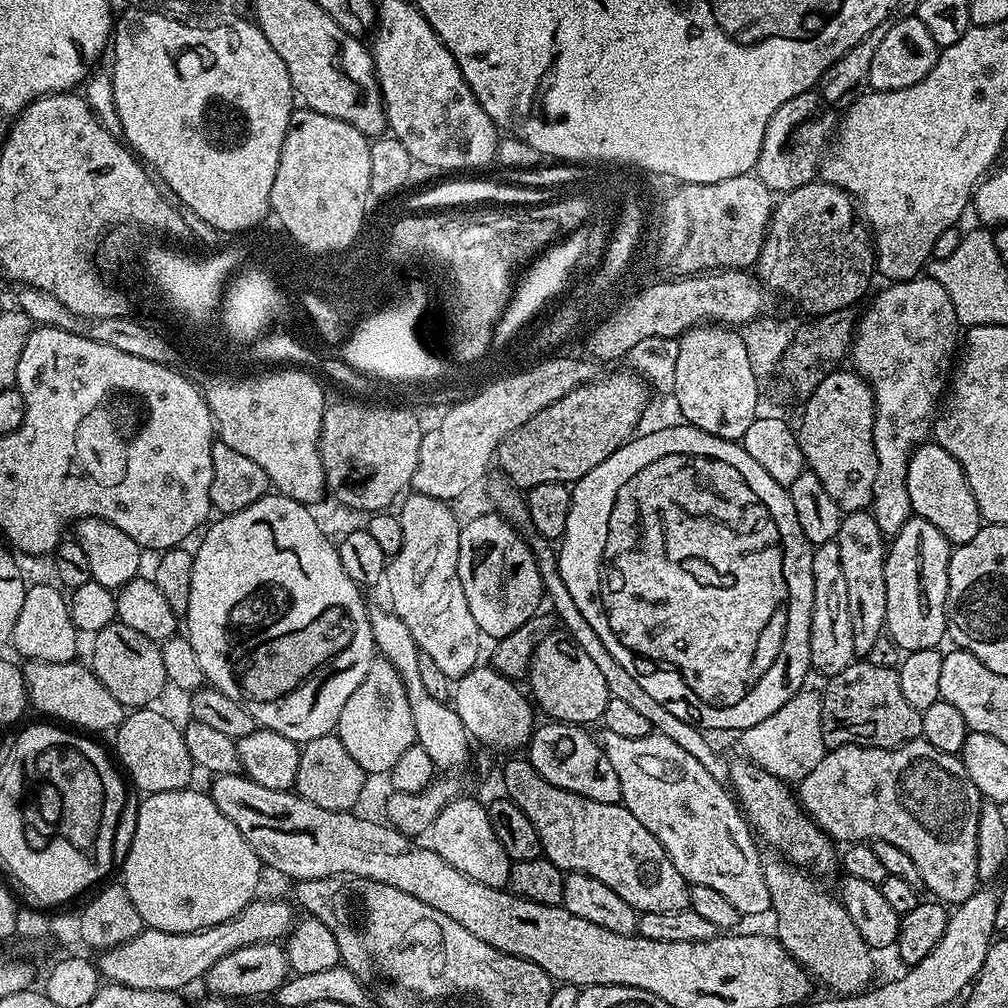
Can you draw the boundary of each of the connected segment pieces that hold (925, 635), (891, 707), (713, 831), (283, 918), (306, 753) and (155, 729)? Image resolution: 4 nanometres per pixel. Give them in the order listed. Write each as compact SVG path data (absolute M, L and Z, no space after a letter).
M915 514L908 517L908 521L902 526L902 530L898 530L896 535L891 537L890 543L886 548L884 558L884 573L886 574L886 618L884 619L884 627L887 635L892 635L892 640L898 647L904 648L905 653L917 652L918 650L926 650L927 648L935 648L945 639L948 630L948 557L950 555L950 545L948 539L938 530L938 526L930 526L928 520L923 520L921 516Z
M854 662L850 666L846 666L846 670L842 670L842 674L831 677L831 679L825 683L828 685L822 688L822 734L824 735L825 745L827 745L829 749L840 748L843 744L862 744L865 748L896 748L899 744L921 739L921 709L910 706L910 702L906 702L906 697L902 694L902 682L900 681L899 671L897 671L895 667L887 668L884 664L864 663L868 662Z
M604 732L602 743L606 758L610 758L610 766L614 766L614 774L618 774L624 807L638 818L638 822L642 822L642 826L646 826L646 830L650 830L650 834L654 834L654 838L658 838L670 862L674 862L674 870L678 870L689 885L710 886L710 890L718 890L718 894L723 894L740 911L741 917L767 913L772 907L772 899L762 874L761 849L756 848L757 837L733 793L714 782L710 772L693 754L682 750L668 737L653 734L642 738L622 738L619 734Z
M254 898L233 918L218 926L203 928L197 932L163 932L145 927L143 932L130 938L122 946L103 949L99 953L98 967L105 981L121 984L134 990L151 992L175 992L187 984L199 981L226 954L234 954L242 946L271 944L287 937L294 927L294 915L288 904L280 900Z
M335 734L314 738L302 745L294 791L296 795L306 798L306 802L314 802L314 806L322 806L322 810L351 812L357 807L355 804L364 792L364 780L366 773L362 766L358 766L354 758L350 758L346 746L342 746Z
M140 706L129 711L115 729L116 752L120 755L119 763L124 763L123 771L128 771L127 779L141 788L141 793L169 792L187 788L193 783L194 765L190 750L186 750L184 733L181 725L175 724L168 716L155 712L155 707Z

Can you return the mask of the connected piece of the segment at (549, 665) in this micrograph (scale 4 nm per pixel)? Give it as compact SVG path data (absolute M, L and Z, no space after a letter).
M555 630L549 631L541 636L536 647L532 649L532 663L528 665L526 680L532 683L531 695L536 695L535 703L544 710L548 718L556 722L565 724L579 724L581 726L592 726L592 723L599 721L606 710L606 702L609 698L606 681L602 678L602 673L594 666L593 659L588 658L586 654L575 644L567 635L559 636Z

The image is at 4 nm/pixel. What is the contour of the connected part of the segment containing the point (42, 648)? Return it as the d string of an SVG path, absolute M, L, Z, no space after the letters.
M29 583L25 587L22 610L18 610L18 622L14 622L10 644L28 662L71 664L77 659L76 651L80 648L81 637L70 618L65 593L55 583L52 584Z

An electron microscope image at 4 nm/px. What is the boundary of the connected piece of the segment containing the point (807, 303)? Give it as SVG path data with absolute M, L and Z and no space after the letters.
M823 182L798 186L798 190L783 193L773 207L768 234L760 256L756 259L754 272L765 289L773 288L774 291L797 300L801 310L808 312L804 314L809 317L852 308L860 299L863 301L869 295L868 287L876 272L876 249L869 229L858 219L858 208L853 197L837 184Z

